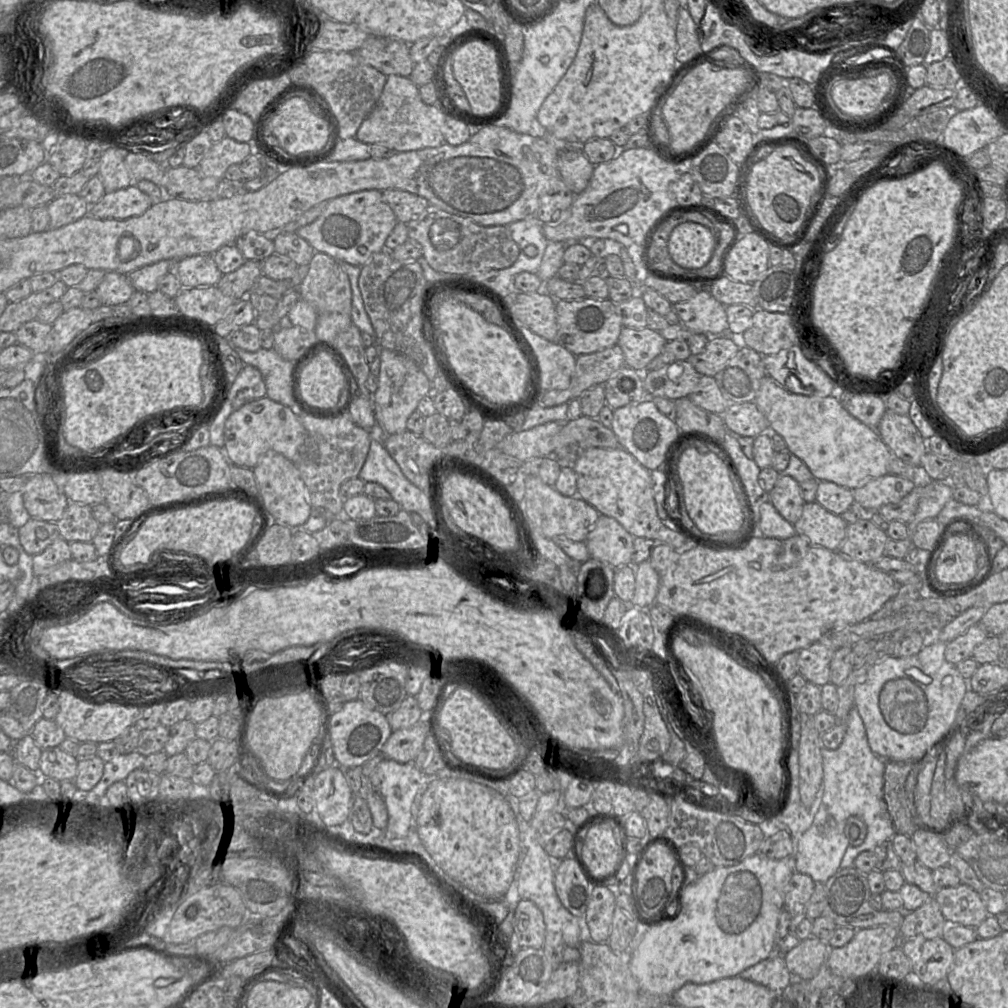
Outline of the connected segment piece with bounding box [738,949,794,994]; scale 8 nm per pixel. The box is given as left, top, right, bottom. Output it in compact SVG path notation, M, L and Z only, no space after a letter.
M776 949L770 957L747 968L738 976L761 984L780 994L794 979L786 966L784 955Z

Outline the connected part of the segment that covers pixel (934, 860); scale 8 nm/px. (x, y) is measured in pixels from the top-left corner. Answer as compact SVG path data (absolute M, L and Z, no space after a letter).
M920 828L910 838L914 843L917 861L922 865L931 871L948 865L950 848L942 835Z

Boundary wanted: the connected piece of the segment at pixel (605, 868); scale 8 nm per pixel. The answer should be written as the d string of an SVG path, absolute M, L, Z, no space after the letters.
M597 824L583 836L582 858L591 873L598 877L611 873L620 858L620 846L612 824Z

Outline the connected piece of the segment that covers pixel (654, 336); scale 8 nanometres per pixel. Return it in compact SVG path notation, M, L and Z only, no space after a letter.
M623 327L617 345L622 349L625 365L643 373L648 364L661 353L666 343L660 332L649 327Z

